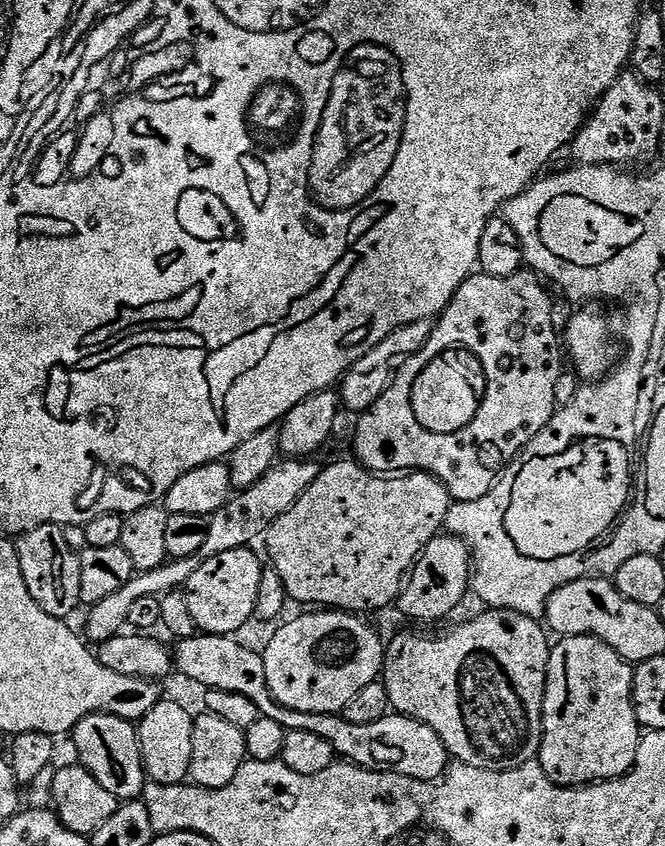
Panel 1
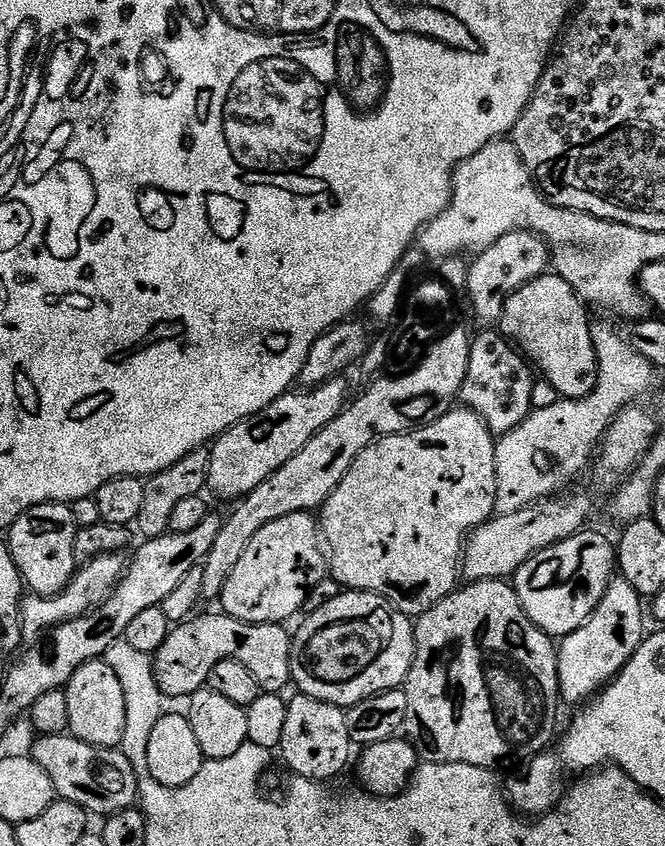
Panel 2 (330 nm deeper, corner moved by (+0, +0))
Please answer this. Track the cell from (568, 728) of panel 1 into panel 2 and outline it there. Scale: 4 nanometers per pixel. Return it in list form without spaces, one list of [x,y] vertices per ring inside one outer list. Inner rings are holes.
[[[623,578],[613,579],[602,602],[594,614],[574,634],[559,641],[556,661],[560,679],[560,695],[565,701],[579,705],[597,695],[630,662],[630,658],[644,641],[646,604],[640,595]]]

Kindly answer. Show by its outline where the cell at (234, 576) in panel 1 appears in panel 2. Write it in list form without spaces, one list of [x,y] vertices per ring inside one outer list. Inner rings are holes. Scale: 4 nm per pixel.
[[[299,512],[298,514],[286,514],[286,518],[278,518],[258,534],[246,546],[242,558],[230,570],[230,578],[226,578],[226,586],[220,591],[218,604],[229,616],[238,618],[242,622],[251,624],[284,624],[297,611],[303,609],[306,598],[318,582],[326,578],[326,552],[322,547],[322,533],[318,527],[318,520],[313,513]]]

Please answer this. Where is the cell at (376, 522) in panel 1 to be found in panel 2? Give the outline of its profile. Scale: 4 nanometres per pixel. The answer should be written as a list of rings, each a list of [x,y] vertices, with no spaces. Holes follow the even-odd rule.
[[[463,406],[453,407],[445,416],[439,416],[433,424],[427,424],[424,428],[415,428],[412,432],[404,432],[401,436],[381,436],[350,466],[350,470],[338,482],[334,494],[324,507],[318,512],[318,527],[322,533],[323,543],[330,553],[330,576],[337,580],[341,589],[354,592],[373,592],[382,598],[386,598],[397,608],[406,613],[409,618],[415,618],[430,610],[442,598],[446,598],[451,592],[456,591],[458,581],[462,576],[462,557],[464,554],[464,542],[466,534],[470,534],[480,524],[491,520],[496,512],[496,440],[492,431],[482,422],[478,414],[474,414],[471,408]]]

